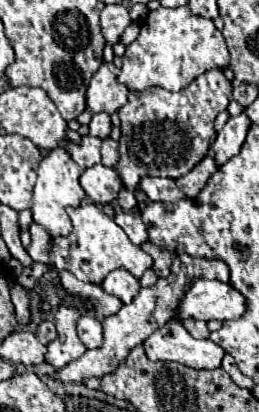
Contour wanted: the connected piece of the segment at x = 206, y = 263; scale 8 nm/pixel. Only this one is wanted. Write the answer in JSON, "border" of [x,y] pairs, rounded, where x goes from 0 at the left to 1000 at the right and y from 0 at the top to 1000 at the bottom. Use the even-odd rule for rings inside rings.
{"border":[[[676,617],[668,641],[660,641],[660,665],[653,675],[614,675],[591,694],[544,699],[544,709],[514,723],[506,738],[475,743],[452,762],[421,767],[398,777],[398,806],[405,806],[405,830],[375,850],[336,850],[313,869],[282,874],[251,893],[212,903],[212,917],[236,927],[328,927],[351,913],[405,913],[421,903],[444,903],[467,874],[560,825],[560,816],[583,816],[606,796],[637,791],[660,767],[676,743],[691,738],[691,723],[714,714],[714,694],[737,689],[761,675],[799,675],[799,680],[853,680],[884,684],[884,650],[853,631],[792,631],[792,626],[745,626],[722,617]]]}

